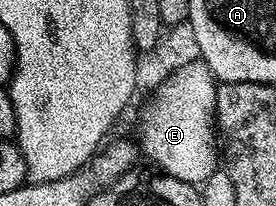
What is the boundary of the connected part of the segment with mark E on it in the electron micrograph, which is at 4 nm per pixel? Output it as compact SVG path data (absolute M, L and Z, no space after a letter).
M202 59L195 62L186 63L185 66L181 67L179 70L175 70L171 73L166 80L163 81L161 86L157 90L157 96L159 98L155 101L155 106L151 109L151 114L147 117L147 126L143 129L143 149L147 152L147 157L151 161L156 161L158 168L162 172L167 173L173 179L181 179L185 183L194 185L196 187L202 186L205 179L209 179L209 175L213 175L216 169L220 168L221 165L221 149L217 144L217 118L215 115L215 91L217 88L217 79L211 73L211 69L204 63Z

